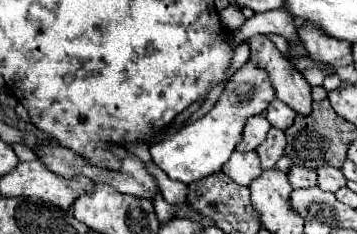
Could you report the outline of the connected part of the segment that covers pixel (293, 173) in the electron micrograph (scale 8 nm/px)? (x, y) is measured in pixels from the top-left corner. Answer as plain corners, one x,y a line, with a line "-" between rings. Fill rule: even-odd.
291,165
289,169
289,181
293,185
293,189
301,189
301,187
315,187
317,185
317,173
313,169
307,167
297,167

